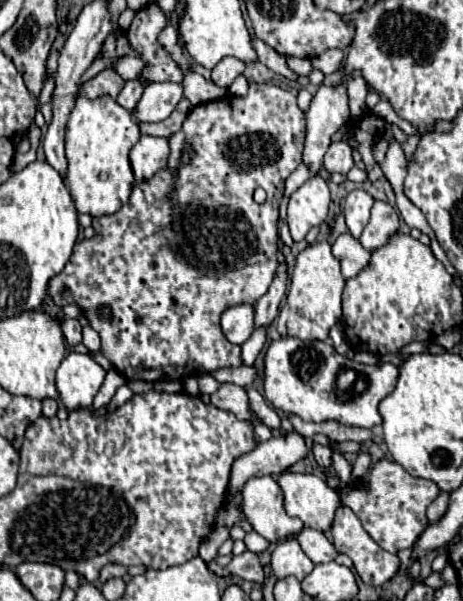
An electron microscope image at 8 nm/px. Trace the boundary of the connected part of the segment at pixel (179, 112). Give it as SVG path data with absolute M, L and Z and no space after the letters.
M184 98L176 110L170 114L170 118L166 118L164 122L158 122L158 124L140 124L140 130L150 134L150 136L158 136L158 138L170 138L174 132L178 132L182 128L182 122L184 118L188 116L190 112L190 102Z

